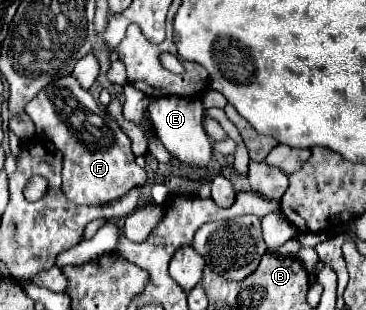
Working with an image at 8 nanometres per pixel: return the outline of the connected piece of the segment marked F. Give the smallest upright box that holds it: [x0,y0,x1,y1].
[25,75,147,205]

